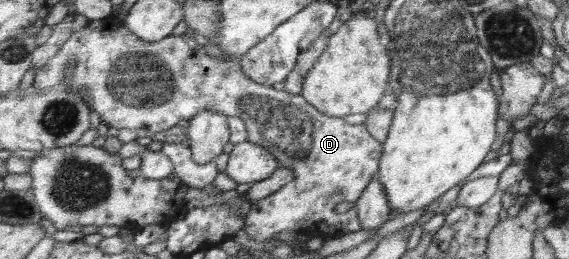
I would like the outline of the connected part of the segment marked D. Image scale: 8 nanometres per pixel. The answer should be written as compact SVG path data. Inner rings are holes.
M116 19L91 21L84 28L74 31L56 56L37 72L34 85L41 90L47 90L63 83L72 88L70 91L81 96L89 94L91 107L108 126L128 128L139 137L155 136L161 130L169 130L173 126L189 122L205 110L242 118L247 125L248 141L269 149L280 161L280 166L286 166L296 176L283 188L251 206L243 229L253 240L281 241L274 240L273 236L287 230L297 235L318 236L326 242L328 239L364 228L358 217L357 206L339 214L337 204L359 202L365 187L372 182L373 175L378 171L383 144L368 131L364 123L348 124L343 118L319 112L302 94L294 95L285 89L276 89L254 81L245 74L239 60L229 62L209 56L203 40L199 37L171 35L159 42L146 41L129 30L124 22ZM71 61L77 61L77 64L73 70L73 78L68 81L67 69Z

